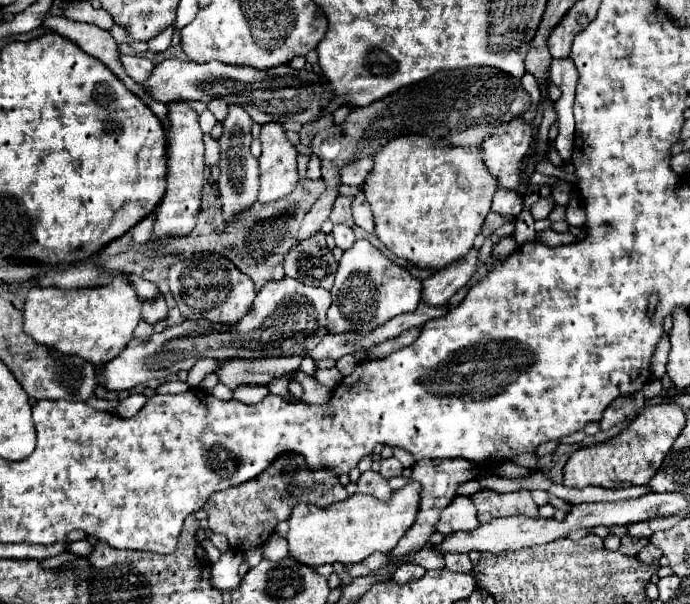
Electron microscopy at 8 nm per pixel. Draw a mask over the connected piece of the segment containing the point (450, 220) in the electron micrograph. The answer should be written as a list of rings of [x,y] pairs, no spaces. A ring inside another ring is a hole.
[[[397,136],[373,154],[373,168],[365,180],[365,198],[375,216],[377,238],[397,256],[421,266],[441,270],[473,248],[483,220],[491,210],[497,180],[483,164],[481,148],[461,148],[429,136]]]

